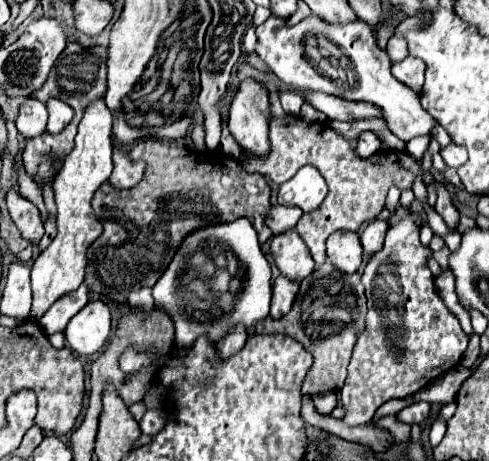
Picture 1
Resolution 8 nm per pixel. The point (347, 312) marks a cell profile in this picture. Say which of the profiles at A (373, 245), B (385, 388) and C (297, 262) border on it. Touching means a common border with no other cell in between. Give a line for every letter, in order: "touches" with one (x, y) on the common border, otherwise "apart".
A: apart
B: touches (361, 332)
C: touches (308, 275)

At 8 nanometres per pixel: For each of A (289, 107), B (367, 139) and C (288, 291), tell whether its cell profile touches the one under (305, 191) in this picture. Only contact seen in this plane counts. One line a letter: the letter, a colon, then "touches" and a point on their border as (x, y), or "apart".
A: apart
B: apart
C: apart

